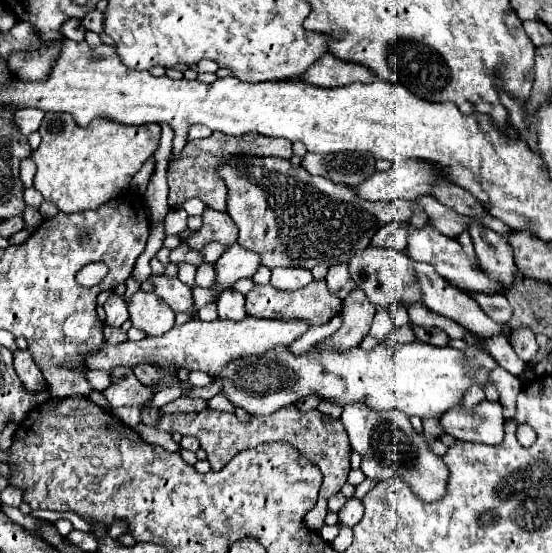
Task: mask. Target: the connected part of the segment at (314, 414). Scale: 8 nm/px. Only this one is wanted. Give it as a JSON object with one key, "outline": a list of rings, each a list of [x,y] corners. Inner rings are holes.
{"outline":[[[288,404],[280,408],[274,414],[268,416],[250,416],[248,422],[240,422],[234,412],[216,412],[212,408],[206,408],[202,412],[178,412],[178,414],[164,414],[160,420],[154,424],[154,428],[164,430],[164,432],[180,432],[180,434],[190,434],[200,440],[200,448],[206,450],[208,462],[212,470],[220,470],[226,466],[238,452],[246,448],[256,448],[262,442],[286,442],[298,452],[316,464],[324,476],[322,488],[318,494],[318,504],[305,516],[305,523],[312,530],[320,530],[324,526],[324,518],[328,514],[328,498],[336,492],[340,492],[342,484],[348,478],[348,460],[350,460],[350,442],[346,436],[346,430],[340,420],[330,418],[328,414],[320,410],[310,410],[302,412],[296,404]]]}

